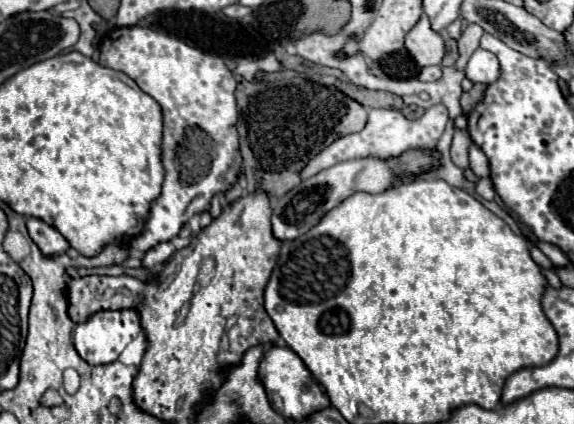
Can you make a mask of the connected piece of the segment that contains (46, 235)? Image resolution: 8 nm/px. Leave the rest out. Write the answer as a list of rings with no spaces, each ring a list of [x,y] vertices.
[[[29,216],[27,230],[29,230],[29,236],[33,238],[33,242],[39,246],[39,250],[45,256],[65,254],[69,250],[69,242],[63,238],[63,234],[59,234],[59,230],[55,230],[53,226],[49,226],[47,222],[43,222],[39,218]]]

